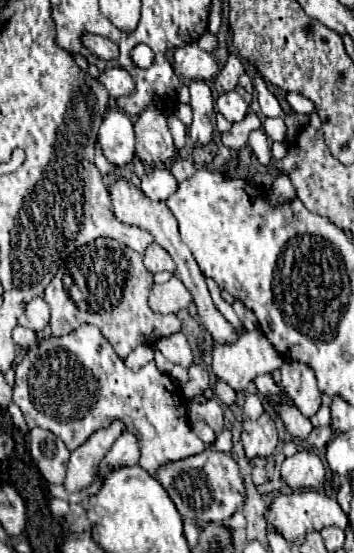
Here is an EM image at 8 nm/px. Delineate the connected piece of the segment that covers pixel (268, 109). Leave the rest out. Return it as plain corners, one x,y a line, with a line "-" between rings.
250,68
254,72
254,84
256,84
256,92
258,92
258,102
260,102
260,110
264,116
284,116
278,100
268,92
266,82
256,74
254,68

